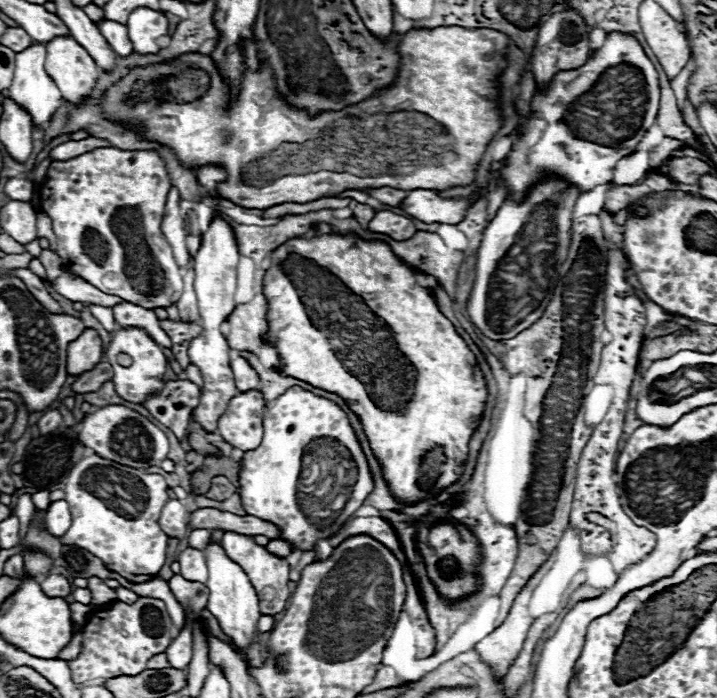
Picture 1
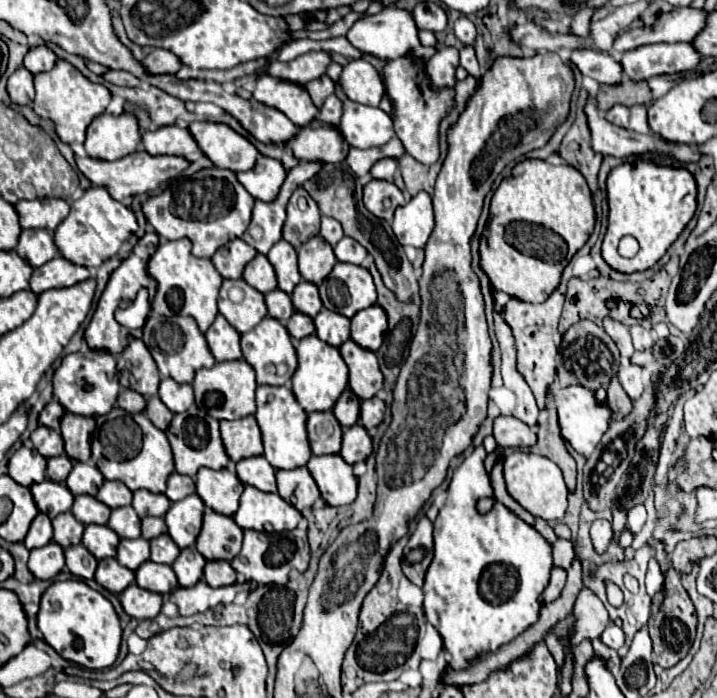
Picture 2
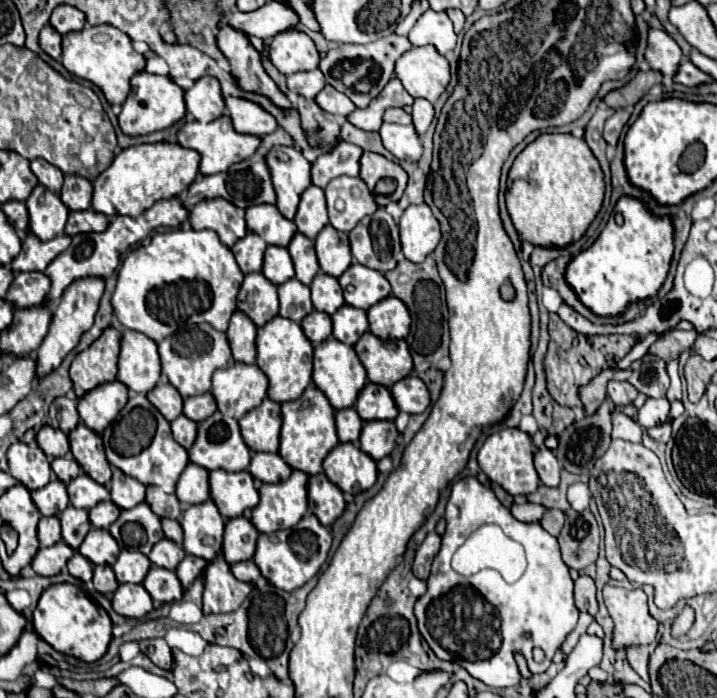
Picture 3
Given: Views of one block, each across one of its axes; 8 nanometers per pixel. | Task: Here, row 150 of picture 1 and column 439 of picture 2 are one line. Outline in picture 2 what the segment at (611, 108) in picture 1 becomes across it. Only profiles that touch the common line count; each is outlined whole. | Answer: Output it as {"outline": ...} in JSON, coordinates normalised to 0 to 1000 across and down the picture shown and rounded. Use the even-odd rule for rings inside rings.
{"outline":[[[664,639],[661,648],[636,670],[636,682],[630,679],[622,722],[614,728],[611,742],[605,745],[605,799],[589,842],[594,885],[619,914],[619,926],[628,934],[628,954],[633,960],[644,960],[669,937],[709,923],[750,888],[750,854],[764,840],[767,817],[773,811],[770,782],[703,722],[689,719],[689,728],[681,736],[667,736],[664,719],[669,713],[689,713],[683,682],[675,670],[675,656],[675,639]]]}

